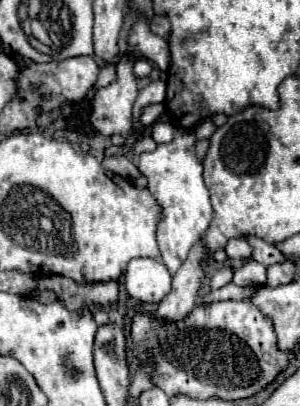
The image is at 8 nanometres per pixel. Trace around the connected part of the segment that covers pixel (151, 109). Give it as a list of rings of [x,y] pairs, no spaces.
[[[154,104],[150,105],[142,110],[141,121],[145,127],[153,124],[158,117],[165,111],[165,105]]]

